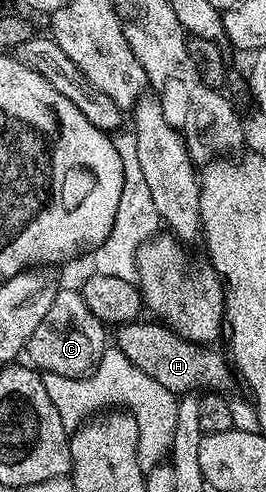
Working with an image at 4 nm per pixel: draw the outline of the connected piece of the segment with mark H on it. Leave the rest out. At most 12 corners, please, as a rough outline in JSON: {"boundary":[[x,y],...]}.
{"boundary":[[161,322],[119,324],[116,347],[164,390],[229,393],[217,347]]}

